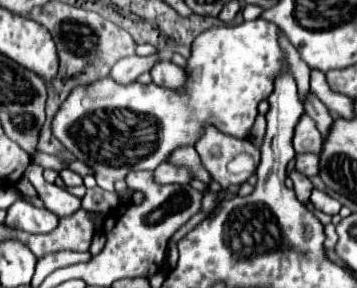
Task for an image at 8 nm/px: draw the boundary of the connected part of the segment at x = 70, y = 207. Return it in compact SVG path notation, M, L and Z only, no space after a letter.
M31 162L23 176L31 180L39 198L45 202L47 210L51 210L53 214L63 218L63 216L69 216L81 208L81 200L77 196L69 194L67 190L63 190L51 182L45 182L45 178L41 176L40 165Z

